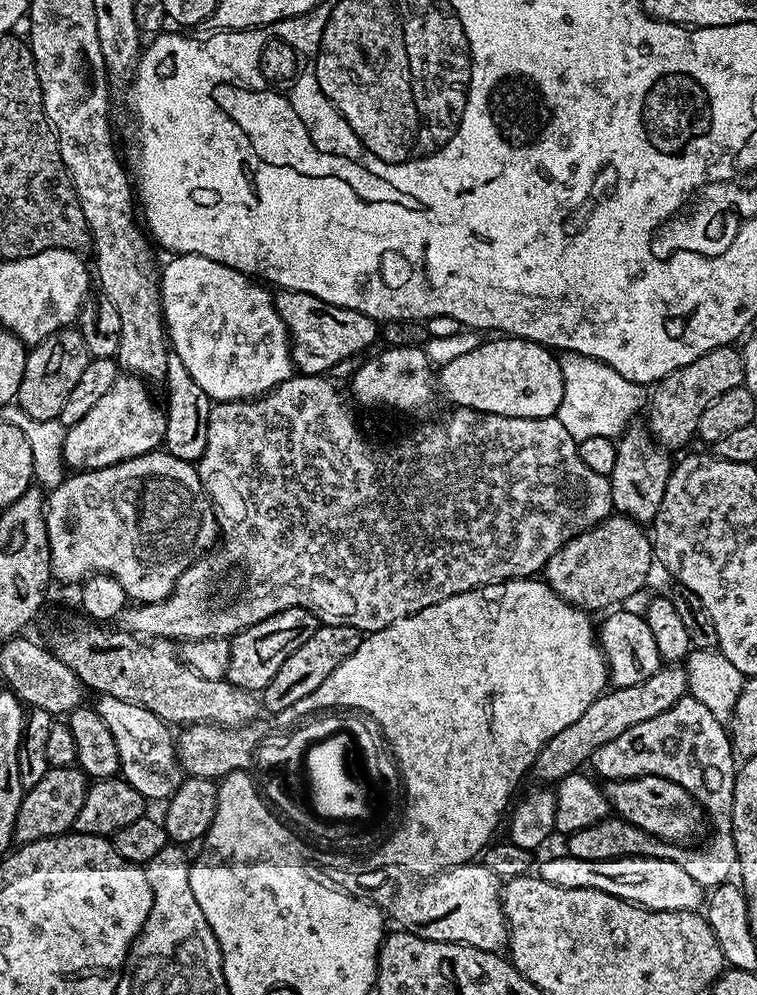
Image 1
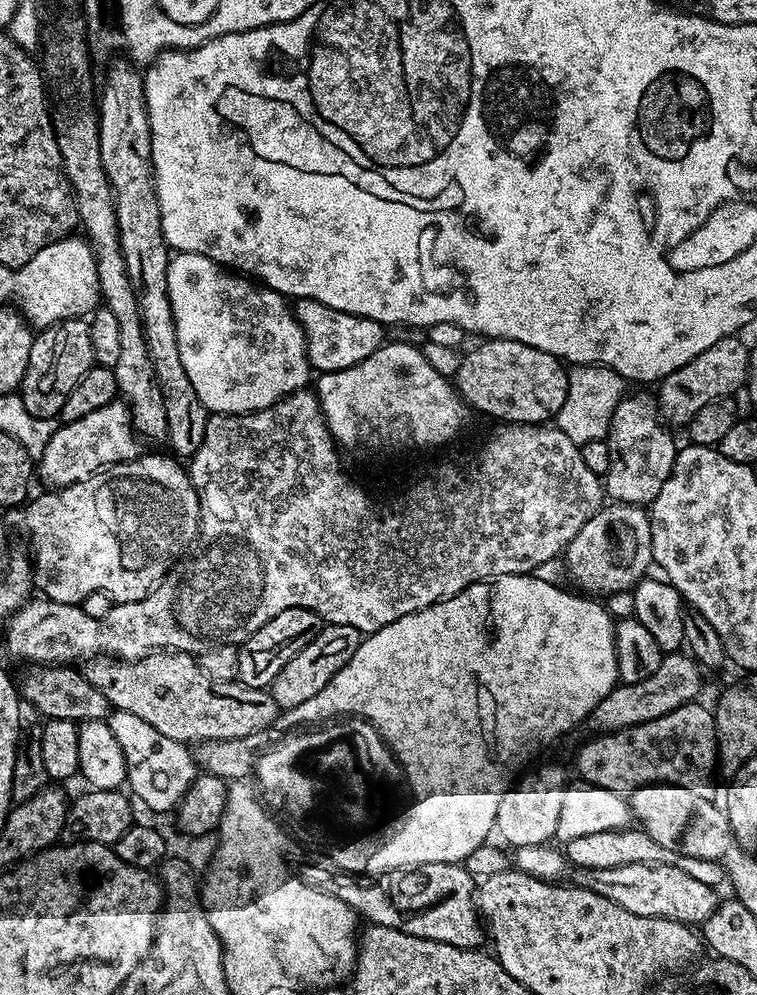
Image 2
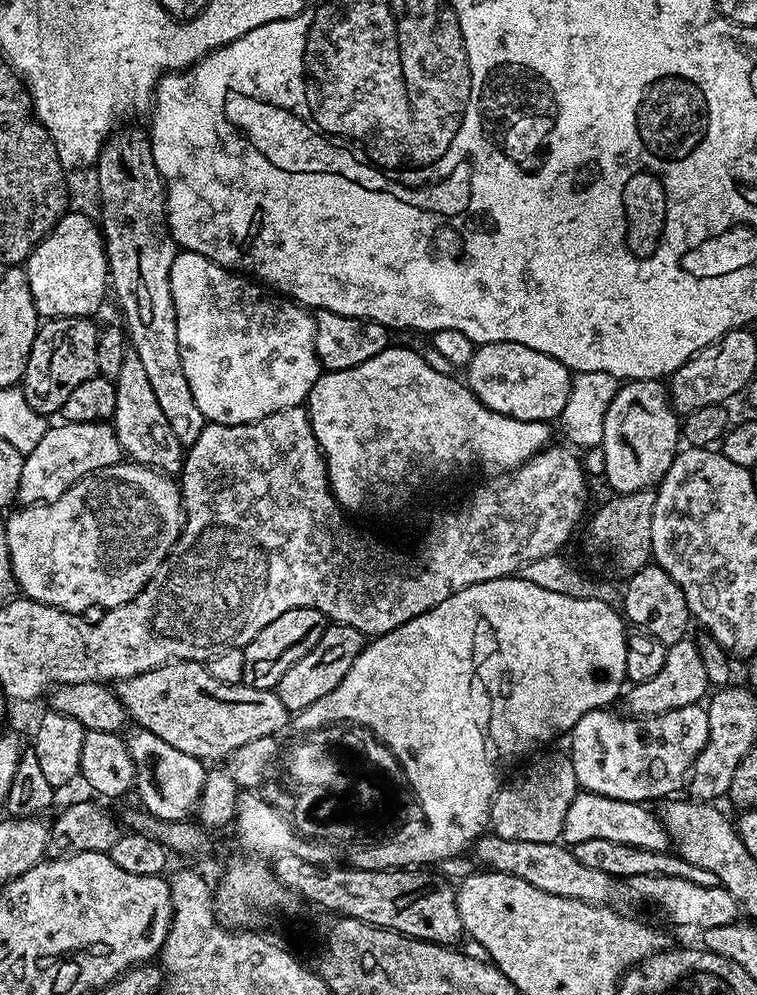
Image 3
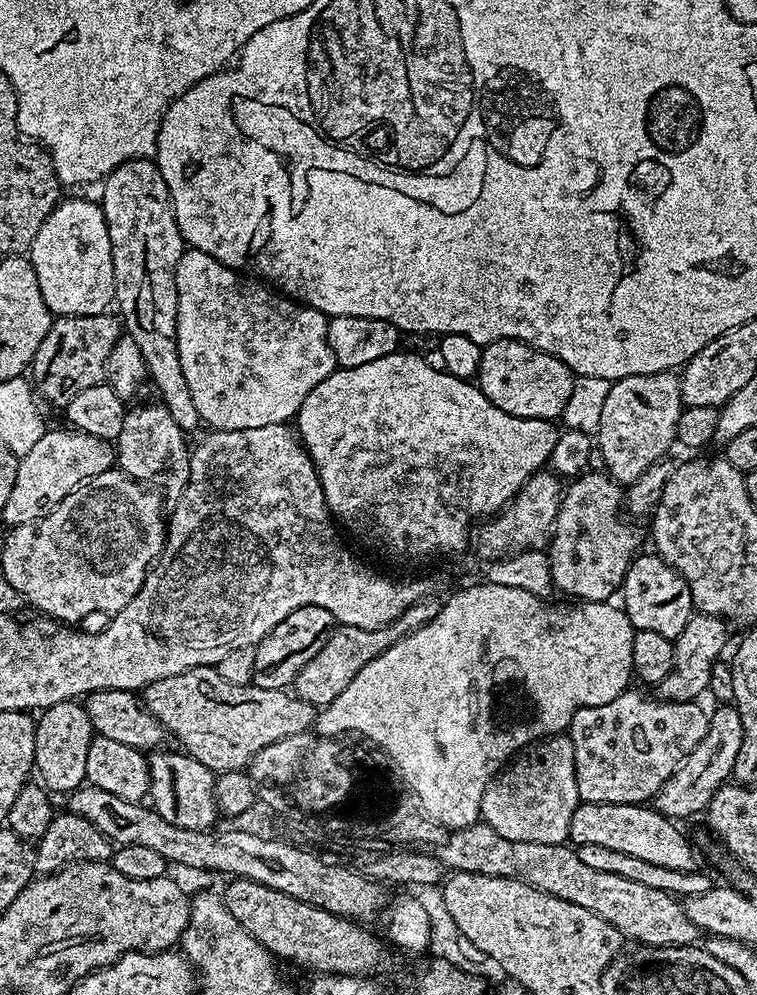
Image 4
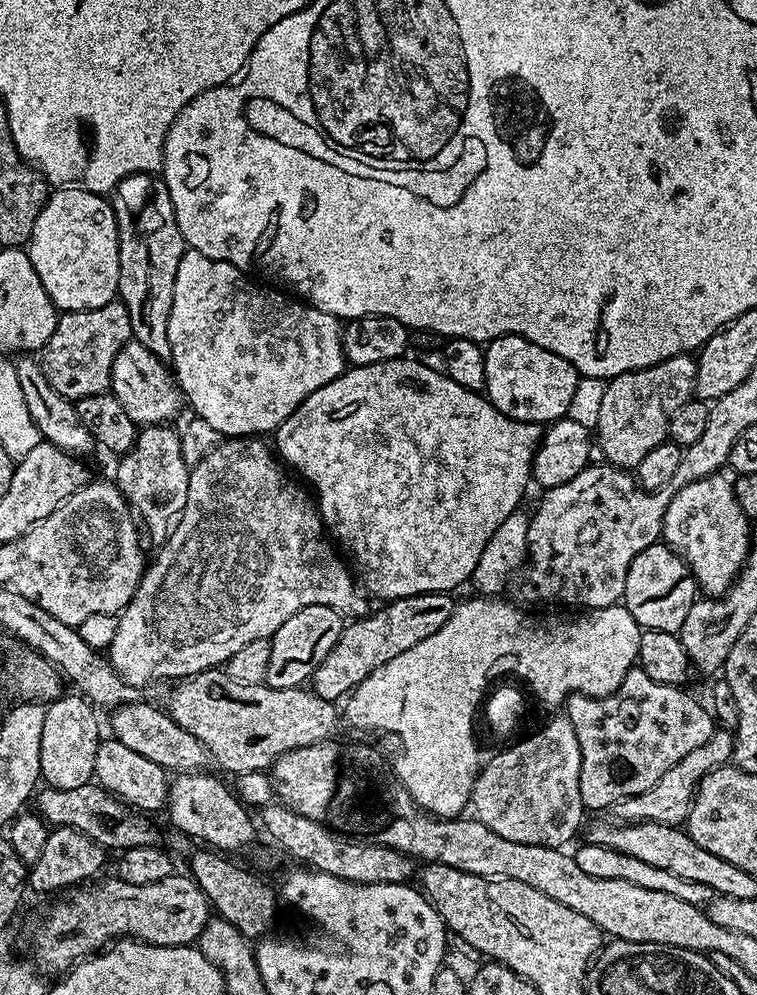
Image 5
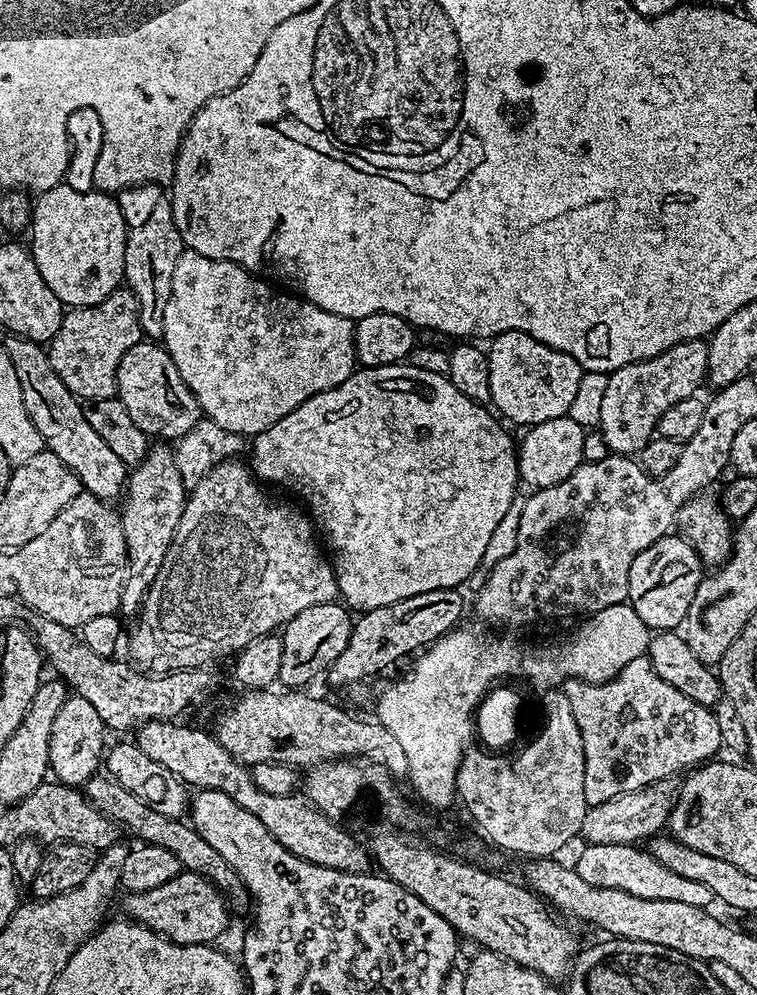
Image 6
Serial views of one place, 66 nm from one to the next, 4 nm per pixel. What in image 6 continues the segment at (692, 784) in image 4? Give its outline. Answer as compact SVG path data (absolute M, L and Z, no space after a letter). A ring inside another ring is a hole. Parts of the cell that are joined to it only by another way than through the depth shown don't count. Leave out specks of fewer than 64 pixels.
M675 777L659 779L641 790L626 791L607 802L591 805L580 827L581 837L589 844L612 845L636 844L657 835L668 823L679 785Z

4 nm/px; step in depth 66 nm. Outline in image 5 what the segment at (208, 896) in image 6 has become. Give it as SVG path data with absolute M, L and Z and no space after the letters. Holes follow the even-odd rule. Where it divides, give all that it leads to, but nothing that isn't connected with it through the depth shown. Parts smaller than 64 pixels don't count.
M173 874L146 886L111 879L69 891L65 900L45 914L32 936L31 959L41 973L59 977L77 962L109 947L113 938L131 938L154 946L192 946L199 941L210 919L210 905L191 875Z

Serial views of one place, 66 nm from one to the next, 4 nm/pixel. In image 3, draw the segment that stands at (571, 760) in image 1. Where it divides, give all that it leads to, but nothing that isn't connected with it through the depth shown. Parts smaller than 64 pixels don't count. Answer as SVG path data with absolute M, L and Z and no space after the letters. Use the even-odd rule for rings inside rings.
M685 638L667 645L666 662L662 662L662 670L641 684L632 684L623 693L622 704L628 707L627 715L632 718L657 716L670 710L682 710L682 706L700 704L709 695L710 685L706 678L706 665L702 662L702 654L698 654L695 639Z

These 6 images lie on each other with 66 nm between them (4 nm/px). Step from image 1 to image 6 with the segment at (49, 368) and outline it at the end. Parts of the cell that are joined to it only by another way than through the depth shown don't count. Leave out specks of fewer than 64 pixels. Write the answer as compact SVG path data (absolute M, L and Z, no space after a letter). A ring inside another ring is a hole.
M121 286L101 304L65 311L58 334L54 334L47 345L50 366L54 366L54 374L58 374L81 401L111 400L116 396L118 362L122 362L130 346L141 340L138 302L127 286Z

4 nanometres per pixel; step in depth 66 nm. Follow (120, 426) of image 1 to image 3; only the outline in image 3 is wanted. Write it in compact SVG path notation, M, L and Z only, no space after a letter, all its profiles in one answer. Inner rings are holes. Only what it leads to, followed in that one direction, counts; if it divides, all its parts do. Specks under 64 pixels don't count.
M111 423L69 424L49 427L43 434L38 446L25 455L21 485L17 499L23 505L48 503L56 501L84 476L92 475L121 463L120 442L116 437L116 429Z

